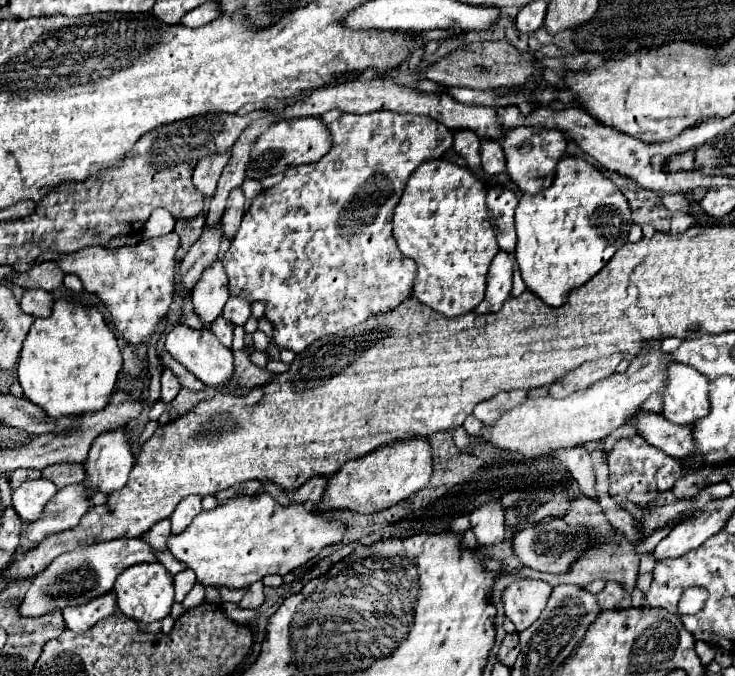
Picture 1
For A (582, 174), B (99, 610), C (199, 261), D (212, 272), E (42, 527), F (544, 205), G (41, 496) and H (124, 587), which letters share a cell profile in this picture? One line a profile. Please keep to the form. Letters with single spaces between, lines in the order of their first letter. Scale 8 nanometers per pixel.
A F
B
C
D
E
G
H

